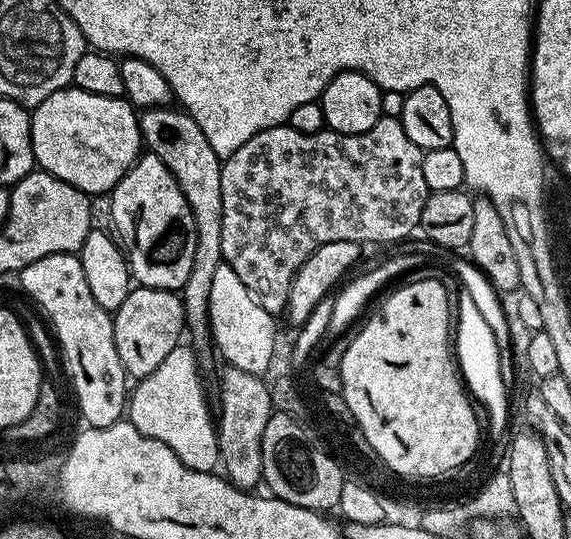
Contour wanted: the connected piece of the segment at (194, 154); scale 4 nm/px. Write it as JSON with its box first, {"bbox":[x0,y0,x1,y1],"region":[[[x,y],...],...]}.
{"bbox":[139,106,223,402],"region":[[[158,106],[152,110],[142,111],[139,114],[139,131],[143,137],[143,146],[153,156],[157,156],[157,160],[161,160],[161,164],[165,164],[165,168],[169,168],[173,180],[177,180],[177,184],[185,196],[186,203],[189,204],[190,211],[193,213],[194,228],[197,232],[197,245],[194,248],[192,271],[189,272],[189,278],[181,291],[184,329],[187,333],[190,348],[197,360],[198,372],[203,380],[203,390],[206,392],[208,399],[215,402],[218,401],[222,390],[219,384],[220,375],[217,372],[216,374],[214,373],[216,355],[214,339],[211,336],[208,304],[210,289],[213,286],[214,273],[223,264],[223,253],[221,252],[221,172],[223,171],[223,163],[217,156],[217,152],[213,152],[213,144],[209,144],[209,140],[205,140],[205,132],[201,132],[201,128],[197,128],[197,120],[193,120],[191,115],[182,108]]]}

